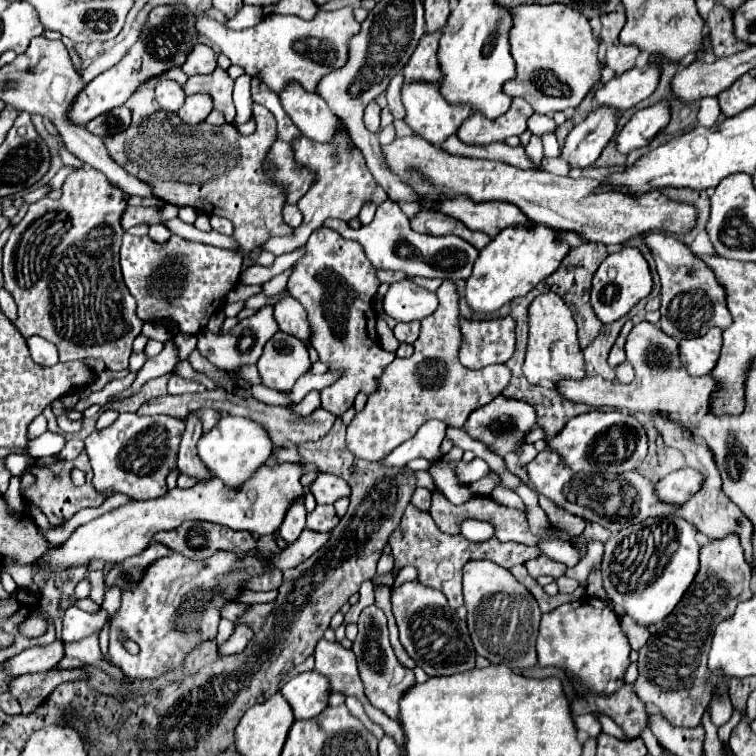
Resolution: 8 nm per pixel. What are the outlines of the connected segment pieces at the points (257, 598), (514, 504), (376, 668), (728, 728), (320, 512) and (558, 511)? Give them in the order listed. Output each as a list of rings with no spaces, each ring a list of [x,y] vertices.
[[[244,590],[242,594],[240,594],[240,598],[236,600],[238,604],[258,604],[258,602],[274,602],[274,598],[276,598],[276,590],[272,590],[272,592],[250,592],[250,590]]]
[[[498,486],[494,492],[492,492],[492,498],[494,500],[498,500],[500,504],[506,504],[506,506],[510,506],[510,508],[518,508],[518,510],[526,510],[526,506],[524,506],[524,502],[512,492],[512,490],[508,490],[508,488],[504,488],[504,486]]]
[[[368,606],[360,612],[358,636],[352,642],[352,652],[356,654],[356,660],[358,660],[358,672],[360,672],[360,680],[364,684],[364,696],[368,698],[368,702],[378,710],[382,710],[384,714],[388,714],[388,718],[400,722],[398,702],[404,696],[404,690],[410,690],[416,684],[416,680],[414,680],[414,672],[400,666],[400,662],[396,660],[388,640],[386,614],[378,606]]]
[[[734,710],[734,712],[732,712],[732,718],[730,718],[724,726],[718,728],[718,734],[720,734],[720,740],[722,740],[722,742],[726,742],[726,740],[730,738],[730,732],[732,732],[732,728],[734,728],[738,722],[740,722],[740,712]]]
[[[316,506],[310,514],[308,514],[308,528],[316,530],[316,532],[328,532],[336,526],[338,516],[334,506]]]
[[[538,494],[538,498],[539,505],[555,528],[564,530],[573,536],[578,536],[584,531],[586,523],[582,518],[568,513],[542,494]]]

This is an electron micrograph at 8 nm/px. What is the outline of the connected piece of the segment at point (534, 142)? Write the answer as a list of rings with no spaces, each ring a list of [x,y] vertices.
[[[532,136],[530,138],[530,144],[524,148],[528,158],[532,160],[534,166],[540,166],[542,164],[542,158],[544,158],[544,152],[542,152],[542,140],[538,136]]]

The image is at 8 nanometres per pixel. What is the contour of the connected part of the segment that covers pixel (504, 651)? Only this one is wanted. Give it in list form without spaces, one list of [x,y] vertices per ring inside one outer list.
[[[470,560],[464,566],[464,604],[468,608],[468,630],[478,656],[514,670],[536,666],[536,636],[542,612],[526,586],[506,568],[490,560]]]

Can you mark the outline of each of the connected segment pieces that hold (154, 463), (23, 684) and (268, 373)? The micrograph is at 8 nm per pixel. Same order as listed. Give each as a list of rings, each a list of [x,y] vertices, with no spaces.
[[[120,414],[116,422],[86,438],[86,454],[94,470],[94,488],[106,498],[112,492],[126,494],[132,500],[150,500],[164,496],[166,476],[176,468],[176,454],[184,422],[170,416],[138,416]]]
[[[52,668],[40,674],[24,674],[10,684],[10,692],[22,706],[22,714],[32,714],[52,690],[62,682],[86,680],[88,674],[84,668]]]
[[[278,332],[268,340],[258,366],[262,384],[278,392],[290,392],[296,380],[308,370],[308,348],[300,344],[298,338],[284,332]]]

